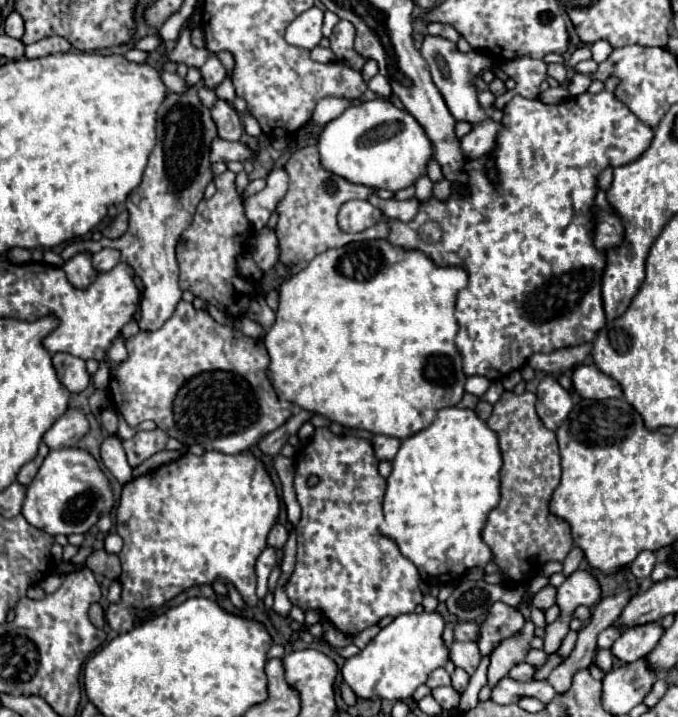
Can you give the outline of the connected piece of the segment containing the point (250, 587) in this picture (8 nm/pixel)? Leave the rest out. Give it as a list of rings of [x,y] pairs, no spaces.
[[[206,451],[204,455],[184,453],[180,459],[166,463],[146,475],[128,481],[122,489],[116,531],[124,539],[124,547],[118,553],[122,563],[122,601],[112,603],[106,611],[106,621],[116,633],[128,633],[136,627],[134,619],[140,609],[152,607],[162,611],[164,603],[192,585],[204,585],[212,581],[230,581],[242,593],[248,607],[258,603],[256,597],[256,557],[266,549],[266,535],[276,525],[280,515],[280,499],[276,487],[260,459],[250,453],[224,455]]]

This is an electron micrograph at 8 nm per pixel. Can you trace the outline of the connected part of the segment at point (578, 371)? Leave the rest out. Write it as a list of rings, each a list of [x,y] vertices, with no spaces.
[[[594,363],[590,365],[578,365],[572,375],[574,389],[584,399],[610,399],[610,397],[622,397],[622,387],[602,373]]]

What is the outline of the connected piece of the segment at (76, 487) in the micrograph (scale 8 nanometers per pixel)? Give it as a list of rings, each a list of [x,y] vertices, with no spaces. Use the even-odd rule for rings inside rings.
[[[62,447],[50,449],[38,475],[28,485],[22,515],[26,521],[50,535],[88,533],[102,515],[108,515],[114,507],[114,493],[108,477],[100,469],[98,461],[84,449]]]

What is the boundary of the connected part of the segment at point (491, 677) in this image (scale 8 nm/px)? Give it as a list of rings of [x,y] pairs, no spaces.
[[[526,621],[526,625],[520,629],[520,633],[504,639],[494,649],[490,669],[488,669],[488,685],[490,687],[494,687],[502,677],[506,677],[514,665],[524,661],[524,657],[532,649],[530,641],[534,639],[534,629],[536,629],[536,625],[532,621]]]

